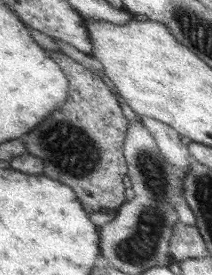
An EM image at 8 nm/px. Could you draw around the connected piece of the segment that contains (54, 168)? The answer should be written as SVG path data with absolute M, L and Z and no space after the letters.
M60 51L47 53L64 70L71 89L67 104L55 111L55 115L37 130L28 134L28 151L45 161L47 177L65 181L69 187L77 189L77 195L81 197L81 203L85 205L85 209L89 209L89 213L114 213L130 198L123 183L128 175L124 145L129 120L123 115L121 103L117 101L113 91L103 83L103 79L99 79L96 74L67 54Z

